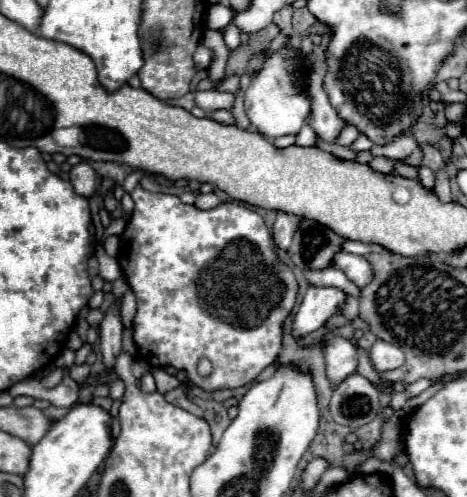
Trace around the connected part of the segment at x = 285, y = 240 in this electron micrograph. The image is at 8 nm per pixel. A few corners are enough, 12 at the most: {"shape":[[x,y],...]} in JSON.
{"shape":[[278,213],[272,229],[274,243],[288,251],[298,217]]}

